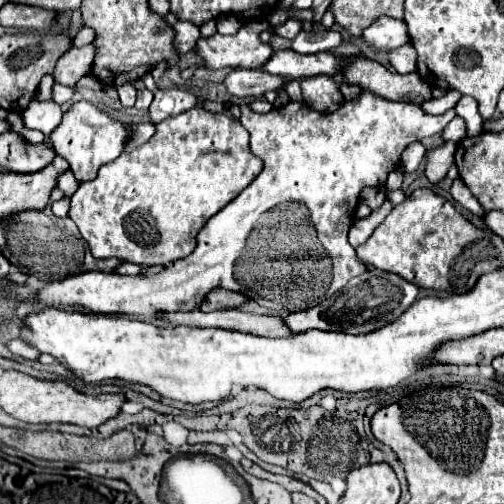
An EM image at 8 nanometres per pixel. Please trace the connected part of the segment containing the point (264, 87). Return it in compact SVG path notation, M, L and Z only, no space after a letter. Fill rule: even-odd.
M234 69L232 73L226 75L224 87L230 95L236 95L240 99L246 97L262 97L268 91L282 89L286 79L278 75L270 75L262 69Z

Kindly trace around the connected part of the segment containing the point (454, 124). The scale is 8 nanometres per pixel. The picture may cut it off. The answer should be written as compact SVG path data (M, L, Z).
M454 117L444 129L444 141L462 141L466 137L466 123L462 117Z

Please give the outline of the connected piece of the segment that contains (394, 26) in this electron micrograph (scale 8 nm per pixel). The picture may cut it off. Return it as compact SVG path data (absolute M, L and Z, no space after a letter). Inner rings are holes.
M388 15L378 17L370 27L364 29L362 39L376 51L376 53L392 53L394 49L410 43L410 33L404 19L392 19Z

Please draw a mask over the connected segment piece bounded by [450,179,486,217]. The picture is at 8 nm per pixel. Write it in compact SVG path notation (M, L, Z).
M456 179L456 181L454 181L450 193L452 193L452 197L454 197L462 207L466 207L468 211L476 213L478 217L486 217L484 207L474 199L474 195L470 195L470 191L468 191L468 187L462 183L462 179Z

